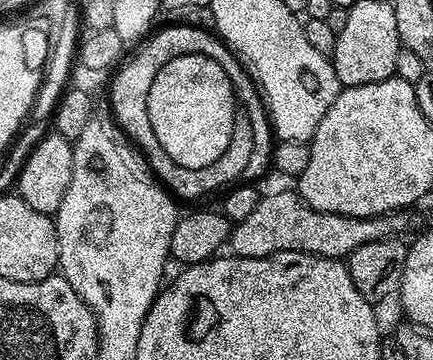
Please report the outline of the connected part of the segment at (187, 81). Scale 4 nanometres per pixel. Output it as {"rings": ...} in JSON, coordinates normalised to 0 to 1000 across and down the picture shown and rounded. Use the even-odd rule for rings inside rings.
{"rings":[[[480,153],[409,156],[353,222],[344,250],[344,328],[379,419],[427,469],[485,458],[520,425],[547,328],[547,283],[531,219]]]}

